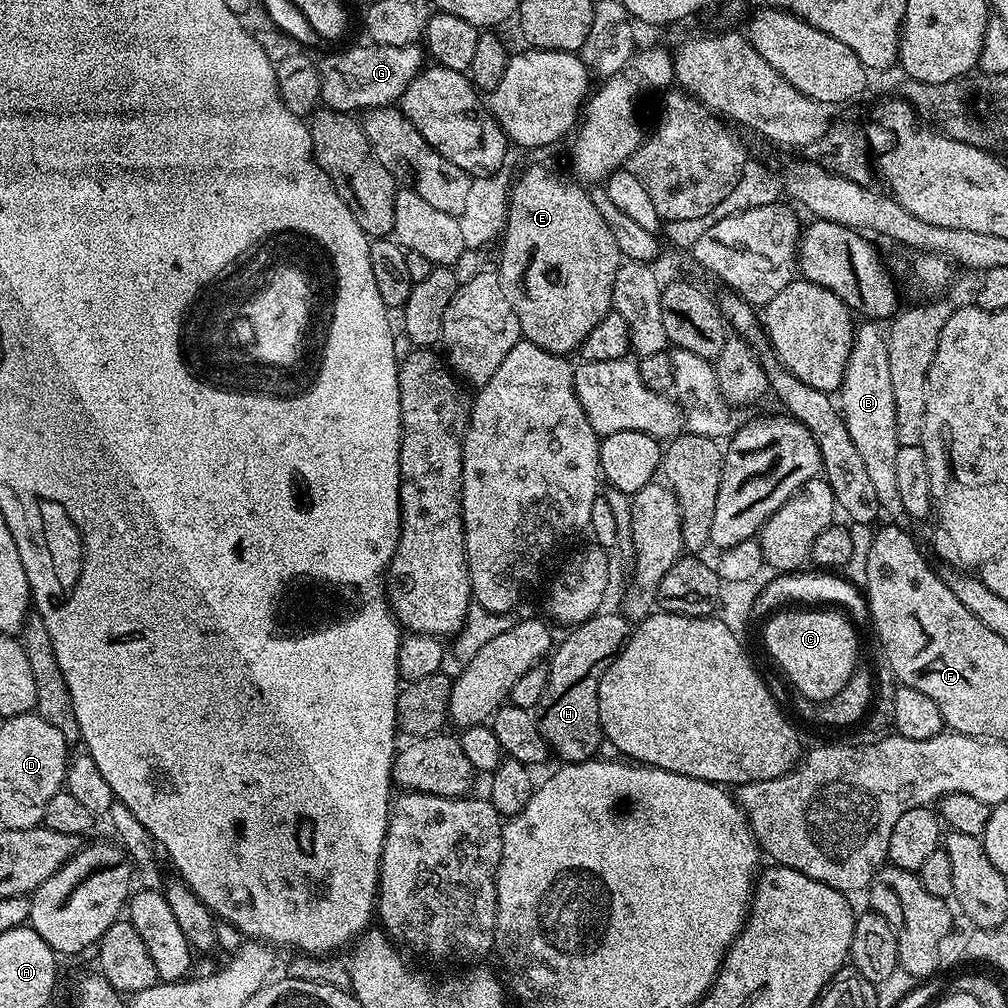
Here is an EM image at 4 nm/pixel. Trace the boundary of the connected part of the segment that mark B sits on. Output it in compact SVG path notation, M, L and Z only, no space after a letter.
M864 322L861 328L859 325L853 331L850 358L846 362L844 380L838 393L838 411L846 422L850 442L854 442L862 463L866 465L870 482L878 493L883 515L888 516L887 519L892 522L903 521L906 513L899 498L895 474L895 459L901 443L896 433L896 407L894 390L890 386L888 342L879 323Z

